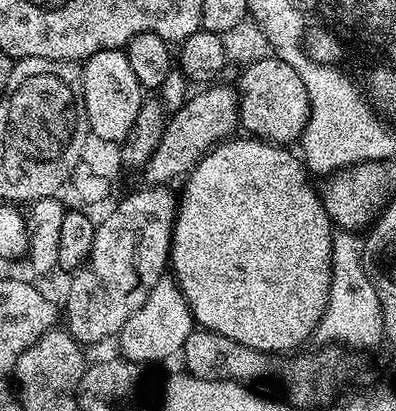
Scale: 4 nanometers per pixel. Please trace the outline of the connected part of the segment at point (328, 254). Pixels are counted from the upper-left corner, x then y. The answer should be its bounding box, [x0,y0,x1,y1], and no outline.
[170,138,334,354]

